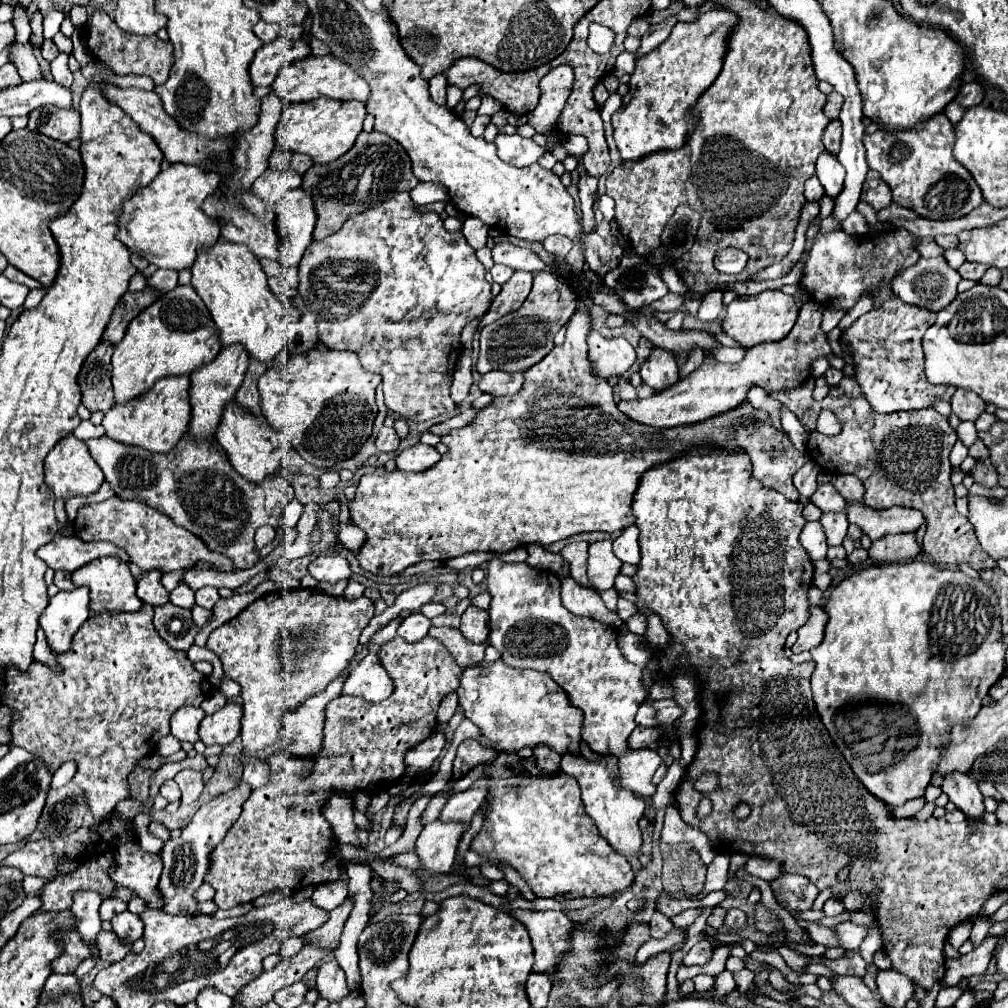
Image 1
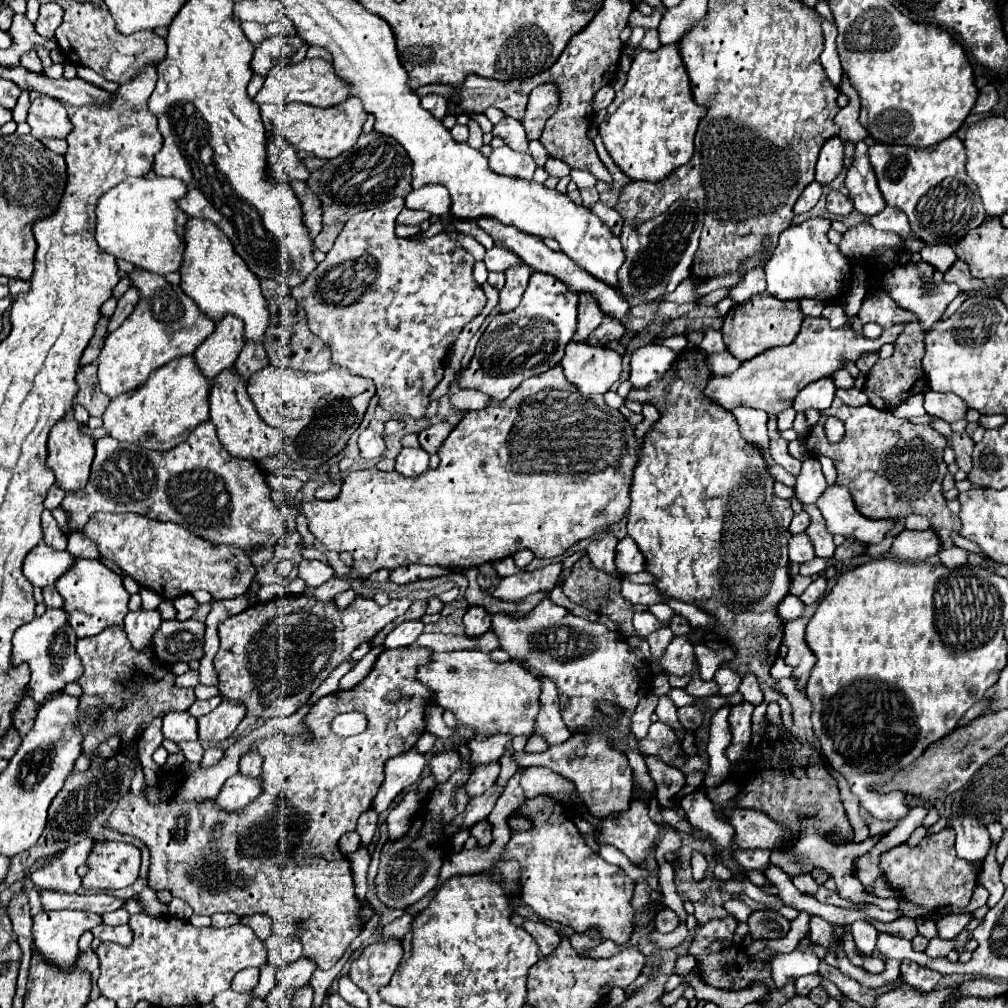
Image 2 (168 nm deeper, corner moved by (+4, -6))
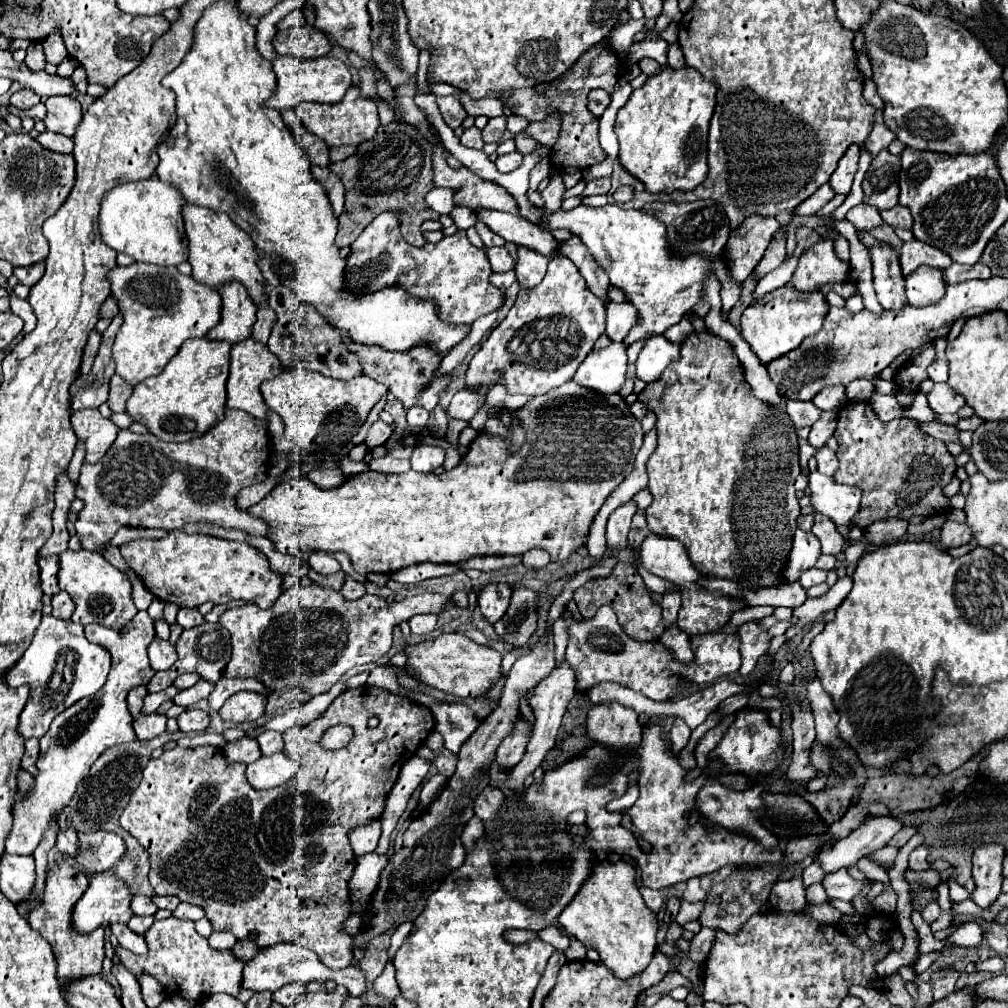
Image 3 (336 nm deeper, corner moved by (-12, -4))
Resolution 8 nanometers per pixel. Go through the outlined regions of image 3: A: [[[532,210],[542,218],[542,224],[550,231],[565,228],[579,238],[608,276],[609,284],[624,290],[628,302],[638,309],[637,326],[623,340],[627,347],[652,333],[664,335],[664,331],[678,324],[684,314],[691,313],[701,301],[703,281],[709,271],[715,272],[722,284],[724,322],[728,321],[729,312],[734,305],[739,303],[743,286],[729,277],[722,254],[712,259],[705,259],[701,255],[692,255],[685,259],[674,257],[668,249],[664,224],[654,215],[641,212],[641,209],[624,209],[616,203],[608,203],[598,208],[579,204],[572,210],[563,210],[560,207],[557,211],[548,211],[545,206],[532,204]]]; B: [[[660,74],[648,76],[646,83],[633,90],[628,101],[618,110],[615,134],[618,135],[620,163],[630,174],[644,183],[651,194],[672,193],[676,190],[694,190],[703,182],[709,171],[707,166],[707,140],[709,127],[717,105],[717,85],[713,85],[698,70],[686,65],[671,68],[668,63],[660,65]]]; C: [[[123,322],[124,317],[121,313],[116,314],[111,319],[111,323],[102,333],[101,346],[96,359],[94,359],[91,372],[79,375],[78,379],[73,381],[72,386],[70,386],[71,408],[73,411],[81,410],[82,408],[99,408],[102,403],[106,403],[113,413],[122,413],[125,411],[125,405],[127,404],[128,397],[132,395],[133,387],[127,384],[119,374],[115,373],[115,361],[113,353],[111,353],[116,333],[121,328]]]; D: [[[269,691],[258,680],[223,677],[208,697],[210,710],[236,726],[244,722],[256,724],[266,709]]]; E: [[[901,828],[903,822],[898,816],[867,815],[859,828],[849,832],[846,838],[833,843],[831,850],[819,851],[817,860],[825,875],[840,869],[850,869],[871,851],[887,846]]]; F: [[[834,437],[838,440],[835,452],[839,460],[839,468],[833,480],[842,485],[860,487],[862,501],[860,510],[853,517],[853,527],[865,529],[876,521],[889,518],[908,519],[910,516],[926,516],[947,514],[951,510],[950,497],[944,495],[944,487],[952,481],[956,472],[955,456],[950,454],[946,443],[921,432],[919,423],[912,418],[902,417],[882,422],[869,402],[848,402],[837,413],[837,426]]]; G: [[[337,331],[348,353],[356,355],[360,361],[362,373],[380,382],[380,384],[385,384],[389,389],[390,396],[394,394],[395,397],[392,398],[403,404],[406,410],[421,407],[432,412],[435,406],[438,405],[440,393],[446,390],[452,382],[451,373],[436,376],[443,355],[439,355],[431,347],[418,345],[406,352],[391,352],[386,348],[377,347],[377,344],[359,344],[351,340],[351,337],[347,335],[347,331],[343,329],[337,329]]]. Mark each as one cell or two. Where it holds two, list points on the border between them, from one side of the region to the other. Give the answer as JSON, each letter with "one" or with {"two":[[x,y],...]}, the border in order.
{"A":"one","B":"one","C":{"two":[[115,373],[108,383],[106,402]]},"D":{"two":[[265,696],[255,691],[240,690],[234,693],[219,708],[218,712]]},"E":"one","F":"one","G":"one"}

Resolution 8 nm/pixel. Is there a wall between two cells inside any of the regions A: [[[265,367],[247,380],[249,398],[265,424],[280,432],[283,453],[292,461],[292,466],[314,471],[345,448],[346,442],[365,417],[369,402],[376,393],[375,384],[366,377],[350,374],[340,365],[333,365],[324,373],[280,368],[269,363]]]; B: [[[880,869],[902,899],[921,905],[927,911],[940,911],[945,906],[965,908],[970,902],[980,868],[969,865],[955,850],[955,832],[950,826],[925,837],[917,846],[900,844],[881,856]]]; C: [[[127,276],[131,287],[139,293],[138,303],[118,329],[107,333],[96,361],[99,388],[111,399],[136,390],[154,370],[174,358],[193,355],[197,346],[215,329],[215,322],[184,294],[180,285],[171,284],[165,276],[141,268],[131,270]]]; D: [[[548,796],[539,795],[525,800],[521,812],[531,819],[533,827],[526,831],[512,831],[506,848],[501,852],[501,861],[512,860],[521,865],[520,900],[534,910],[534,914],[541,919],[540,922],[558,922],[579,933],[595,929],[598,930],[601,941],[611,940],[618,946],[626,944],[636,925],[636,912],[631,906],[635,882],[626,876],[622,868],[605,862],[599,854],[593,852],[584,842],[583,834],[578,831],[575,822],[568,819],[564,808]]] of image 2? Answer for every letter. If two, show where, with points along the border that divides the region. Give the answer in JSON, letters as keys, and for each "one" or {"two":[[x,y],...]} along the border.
{"A":"one","B":"one","C":"one","D":"one"}

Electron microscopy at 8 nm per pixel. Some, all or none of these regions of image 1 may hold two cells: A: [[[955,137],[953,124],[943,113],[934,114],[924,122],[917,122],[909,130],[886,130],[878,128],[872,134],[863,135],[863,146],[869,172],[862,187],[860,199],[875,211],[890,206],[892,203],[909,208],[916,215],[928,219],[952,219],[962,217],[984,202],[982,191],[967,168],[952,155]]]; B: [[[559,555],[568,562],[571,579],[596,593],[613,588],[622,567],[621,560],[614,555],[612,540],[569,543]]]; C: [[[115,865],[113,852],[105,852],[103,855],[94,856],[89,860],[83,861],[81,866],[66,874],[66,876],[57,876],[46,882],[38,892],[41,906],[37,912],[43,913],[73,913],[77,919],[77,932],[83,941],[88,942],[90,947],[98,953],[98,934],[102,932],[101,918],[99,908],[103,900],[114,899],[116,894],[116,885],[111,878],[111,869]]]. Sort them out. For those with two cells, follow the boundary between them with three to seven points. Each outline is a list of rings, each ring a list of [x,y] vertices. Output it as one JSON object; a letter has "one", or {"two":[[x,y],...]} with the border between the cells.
{"A":{"two":[[869,169],[874,170],[889,187],[893,202]]},"B":{"two":[[589,543],[586,559],[586,574],[589,586]]},"C":{"two":[[103,899],[95,891],[80,891],[73,898],[71,912]]}}

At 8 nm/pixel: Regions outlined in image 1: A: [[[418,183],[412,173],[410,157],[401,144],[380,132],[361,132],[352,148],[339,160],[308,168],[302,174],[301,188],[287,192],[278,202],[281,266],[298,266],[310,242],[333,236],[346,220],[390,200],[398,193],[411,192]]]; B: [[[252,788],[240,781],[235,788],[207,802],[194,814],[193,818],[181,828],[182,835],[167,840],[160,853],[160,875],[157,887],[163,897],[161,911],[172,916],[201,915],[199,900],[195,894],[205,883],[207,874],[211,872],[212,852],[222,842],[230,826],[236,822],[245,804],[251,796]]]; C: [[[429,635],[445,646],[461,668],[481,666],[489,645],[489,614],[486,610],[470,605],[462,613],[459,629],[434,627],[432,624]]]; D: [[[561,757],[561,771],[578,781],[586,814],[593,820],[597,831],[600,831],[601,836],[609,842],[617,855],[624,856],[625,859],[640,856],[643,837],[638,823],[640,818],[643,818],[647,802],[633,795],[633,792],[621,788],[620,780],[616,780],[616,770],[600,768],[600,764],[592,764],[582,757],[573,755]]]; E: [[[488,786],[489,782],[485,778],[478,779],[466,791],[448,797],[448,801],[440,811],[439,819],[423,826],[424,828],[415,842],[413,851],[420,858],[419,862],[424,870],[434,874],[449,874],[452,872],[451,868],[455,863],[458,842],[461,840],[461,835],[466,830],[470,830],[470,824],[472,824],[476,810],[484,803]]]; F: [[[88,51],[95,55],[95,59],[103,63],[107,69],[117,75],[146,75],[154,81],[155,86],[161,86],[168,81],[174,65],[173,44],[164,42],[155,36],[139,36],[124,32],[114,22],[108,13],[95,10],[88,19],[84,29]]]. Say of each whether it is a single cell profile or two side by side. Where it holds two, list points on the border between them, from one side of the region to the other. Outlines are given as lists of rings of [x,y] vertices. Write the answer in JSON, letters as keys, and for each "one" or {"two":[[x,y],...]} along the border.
{"A":{"two":[[300,188],[311,198],[316,214],[312,230],[313,240]]},"B":"one","C":{"two":[[459,629],[461,634],[470,641],[475,643],[487,642]]},"D":"one","E":{"two":[[439,819],[444,822],[457,823],[463,832]]},"F":"one"}

